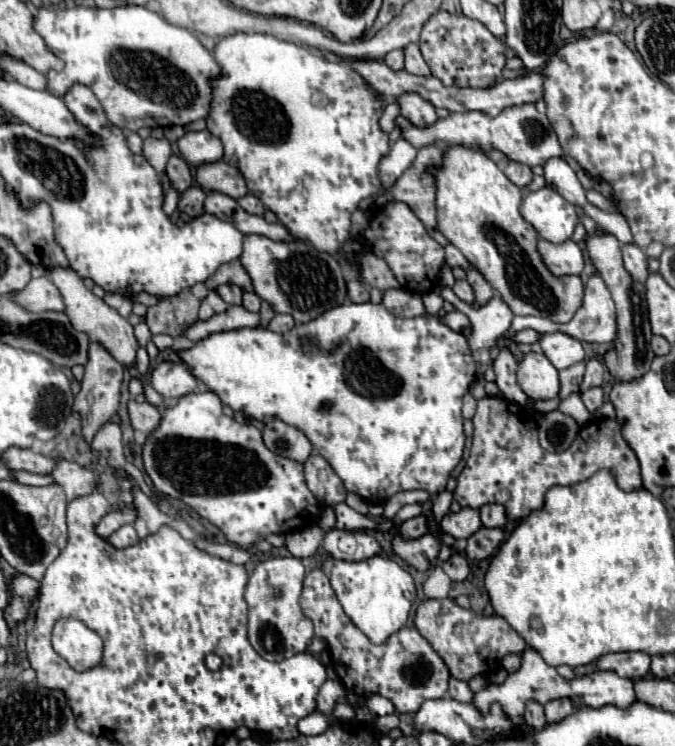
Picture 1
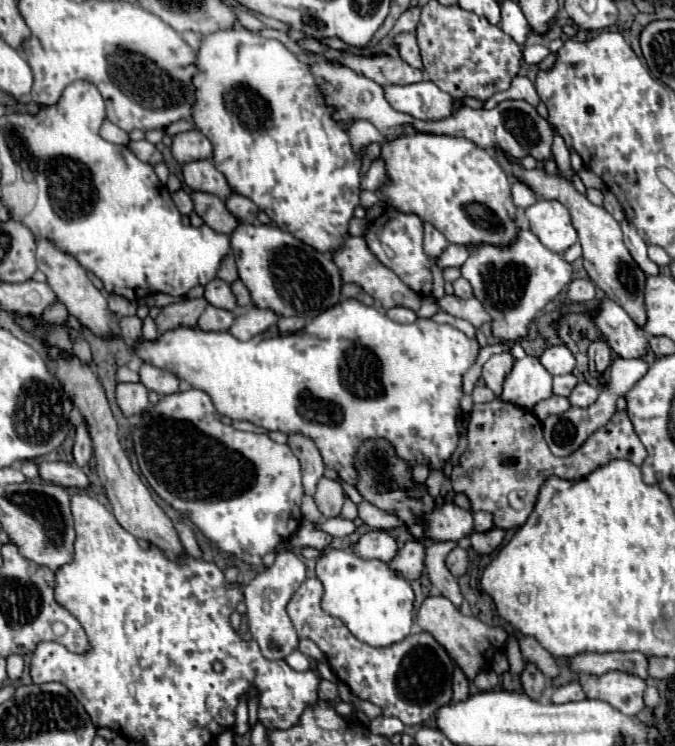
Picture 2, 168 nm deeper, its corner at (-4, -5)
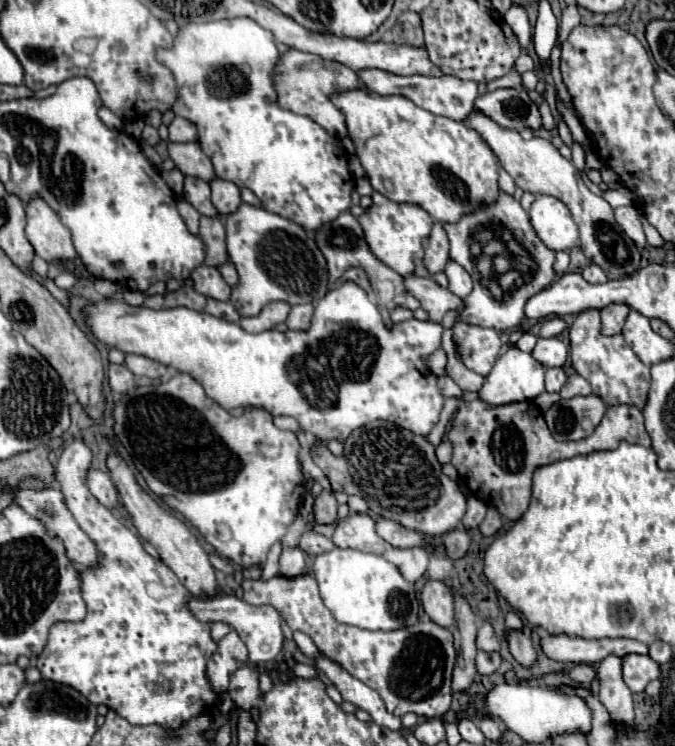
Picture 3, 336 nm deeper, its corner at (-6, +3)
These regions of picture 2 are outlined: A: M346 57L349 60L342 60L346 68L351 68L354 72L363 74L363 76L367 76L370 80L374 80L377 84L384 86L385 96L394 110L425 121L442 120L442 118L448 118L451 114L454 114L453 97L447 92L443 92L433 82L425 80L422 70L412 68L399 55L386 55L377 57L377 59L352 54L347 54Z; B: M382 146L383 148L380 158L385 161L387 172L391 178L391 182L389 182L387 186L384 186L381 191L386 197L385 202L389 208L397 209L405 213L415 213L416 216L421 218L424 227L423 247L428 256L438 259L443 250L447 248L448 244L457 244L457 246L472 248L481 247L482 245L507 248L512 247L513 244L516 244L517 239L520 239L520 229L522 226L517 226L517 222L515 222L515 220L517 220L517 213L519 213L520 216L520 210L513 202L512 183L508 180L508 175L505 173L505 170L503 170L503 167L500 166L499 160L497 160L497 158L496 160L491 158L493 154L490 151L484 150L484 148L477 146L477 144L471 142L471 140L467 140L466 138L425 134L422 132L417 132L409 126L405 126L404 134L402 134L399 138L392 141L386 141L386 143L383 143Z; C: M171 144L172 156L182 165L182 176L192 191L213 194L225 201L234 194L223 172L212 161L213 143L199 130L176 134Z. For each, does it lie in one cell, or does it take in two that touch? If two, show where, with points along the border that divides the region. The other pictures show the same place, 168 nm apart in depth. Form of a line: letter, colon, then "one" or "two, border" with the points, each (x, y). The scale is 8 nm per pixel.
A: two, border (424, 80), (404, 85), (389, 84), (384, 86)
B: two, border (422, 221), (427, 220), (449, 243)
C: two, border (211, 159), (199, 159), (182, 165)

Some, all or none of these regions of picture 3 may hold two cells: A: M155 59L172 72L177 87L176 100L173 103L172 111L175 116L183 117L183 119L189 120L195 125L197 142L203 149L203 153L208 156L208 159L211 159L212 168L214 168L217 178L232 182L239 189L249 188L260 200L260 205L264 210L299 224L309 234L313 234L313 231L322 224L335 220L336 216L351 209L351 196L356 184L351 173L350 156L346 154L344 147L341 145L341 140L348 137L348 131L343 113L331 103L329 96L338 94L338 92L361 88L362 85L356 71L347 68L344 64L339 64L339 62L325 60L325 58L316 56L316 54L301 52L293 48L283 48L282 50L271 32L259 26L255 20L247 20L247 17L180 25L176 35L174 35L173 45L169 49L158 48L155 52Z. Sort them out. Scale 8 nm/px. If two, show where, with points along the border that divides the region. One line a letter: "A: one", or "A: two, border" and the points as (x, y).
A: two, border (282, 50), (271, 72), (276, 102), (294, 113), (310, 117), (340, 141)

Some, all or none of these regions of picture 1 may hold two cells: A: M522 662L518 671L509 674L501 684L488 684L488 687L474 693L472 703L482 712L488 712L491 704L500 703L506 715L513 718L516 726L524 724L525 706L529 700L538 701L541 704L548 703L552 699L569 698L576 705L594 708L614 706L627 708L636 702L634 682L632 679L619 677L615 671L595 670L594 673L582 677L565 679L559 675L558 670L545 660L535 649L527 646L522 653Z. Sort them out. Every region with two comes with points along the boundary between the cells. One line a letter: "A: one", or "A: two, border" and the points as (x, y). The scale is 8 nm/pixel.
A: one

